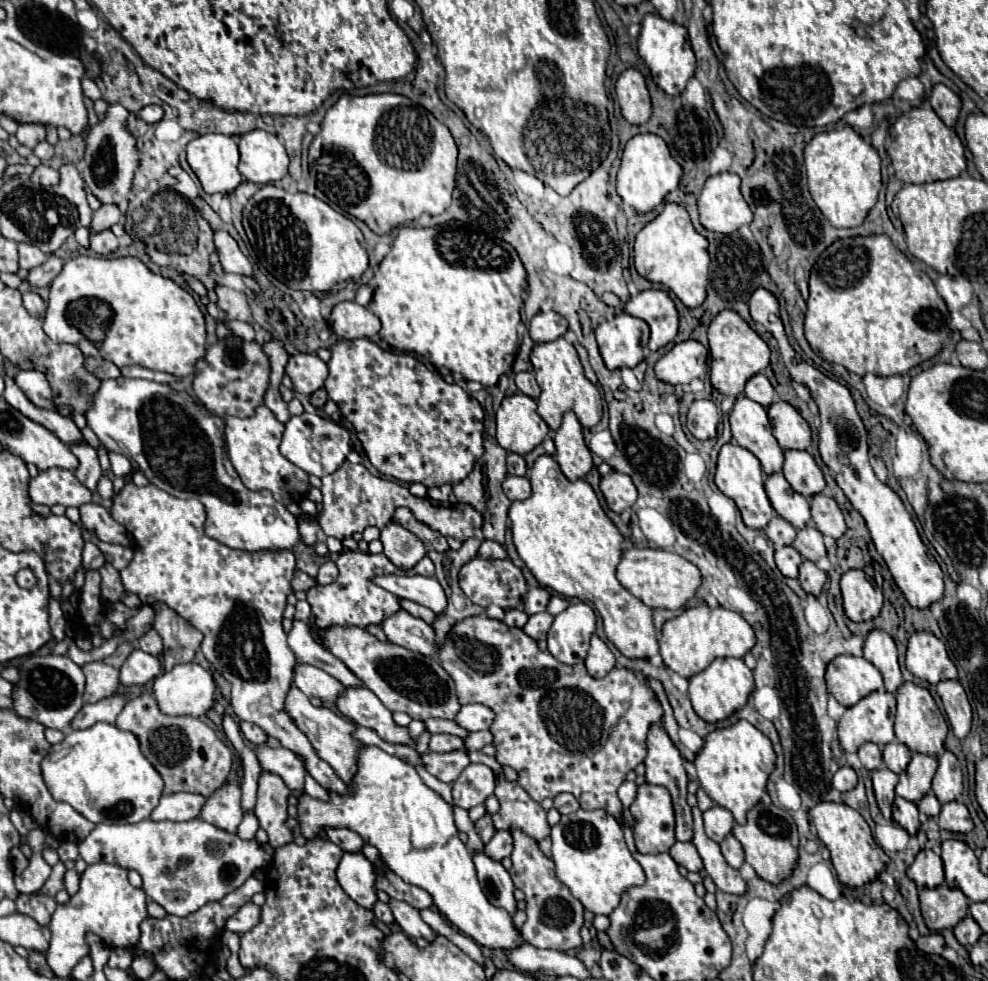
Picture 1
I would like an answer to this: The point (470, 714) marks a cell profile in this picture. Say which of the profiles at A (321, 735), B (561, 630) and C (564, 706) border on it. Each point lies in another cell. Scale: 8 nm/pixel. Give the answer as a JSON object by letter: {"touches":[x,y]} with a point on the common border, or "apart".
{"A":"apart","B":"apart","C":{"touches":[487,707]}}

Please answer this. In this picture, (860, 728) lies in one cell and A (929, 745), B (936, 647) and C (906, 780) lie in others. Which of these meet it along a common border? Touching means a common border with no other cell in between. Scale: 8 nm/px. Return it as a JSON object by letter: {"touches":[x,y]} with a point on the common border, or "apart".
{"A":{"touches":[894,716]},"B":"apart","C":"apart"}

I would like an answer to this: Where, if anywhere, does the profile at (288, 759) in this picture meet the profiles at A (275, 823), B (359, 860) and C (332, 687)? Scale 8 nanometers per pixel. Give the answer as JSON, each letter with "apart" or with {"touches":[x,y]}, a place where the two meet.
{"A":{"touches":[278,776]},"B":"apart","C":"apart"}

